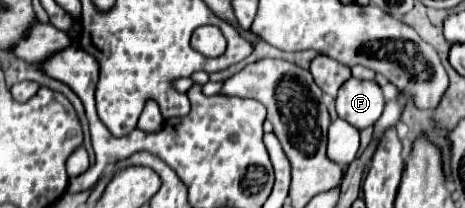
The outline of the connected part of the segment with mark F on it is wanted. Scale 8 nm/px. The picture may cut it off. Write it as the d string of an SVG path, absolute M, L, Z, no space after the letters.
M349 78L337 96L337 114L341 120L349 122L357 130L373 126L381 112L385 100L377 82Z

